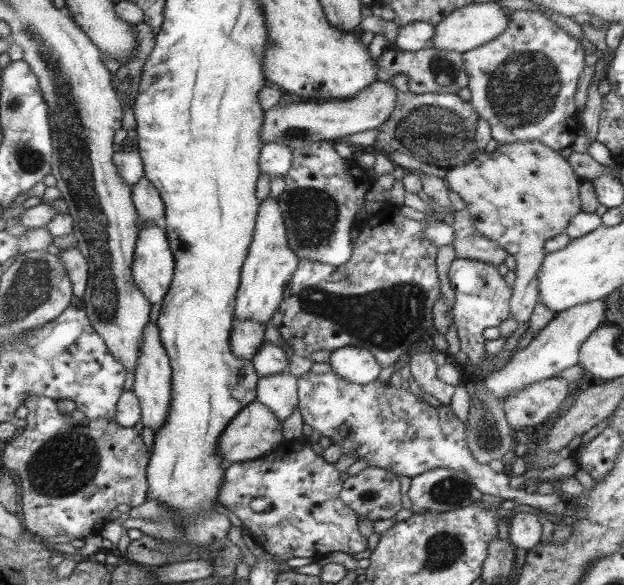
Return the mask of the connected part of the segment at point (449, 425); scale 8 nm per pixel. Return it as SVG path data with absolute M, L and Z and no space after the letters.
M308 371L299 375L296 383L297 411L302 422L331 440L343 455L356 455L356 461L366 461L367 467L378 467L408 478L446 467L462 471L482 496L503 499L504 504L530 505L550 514L559 514L566 507L567 501L554 492L540 495L526 493L524 487L511 489L508 486L510 476L495 473L486 464L476 461L467 447L465 427L456 419L449 404L430 407L408 389L393 387L378 379L360 385L332 371L322 374Z

